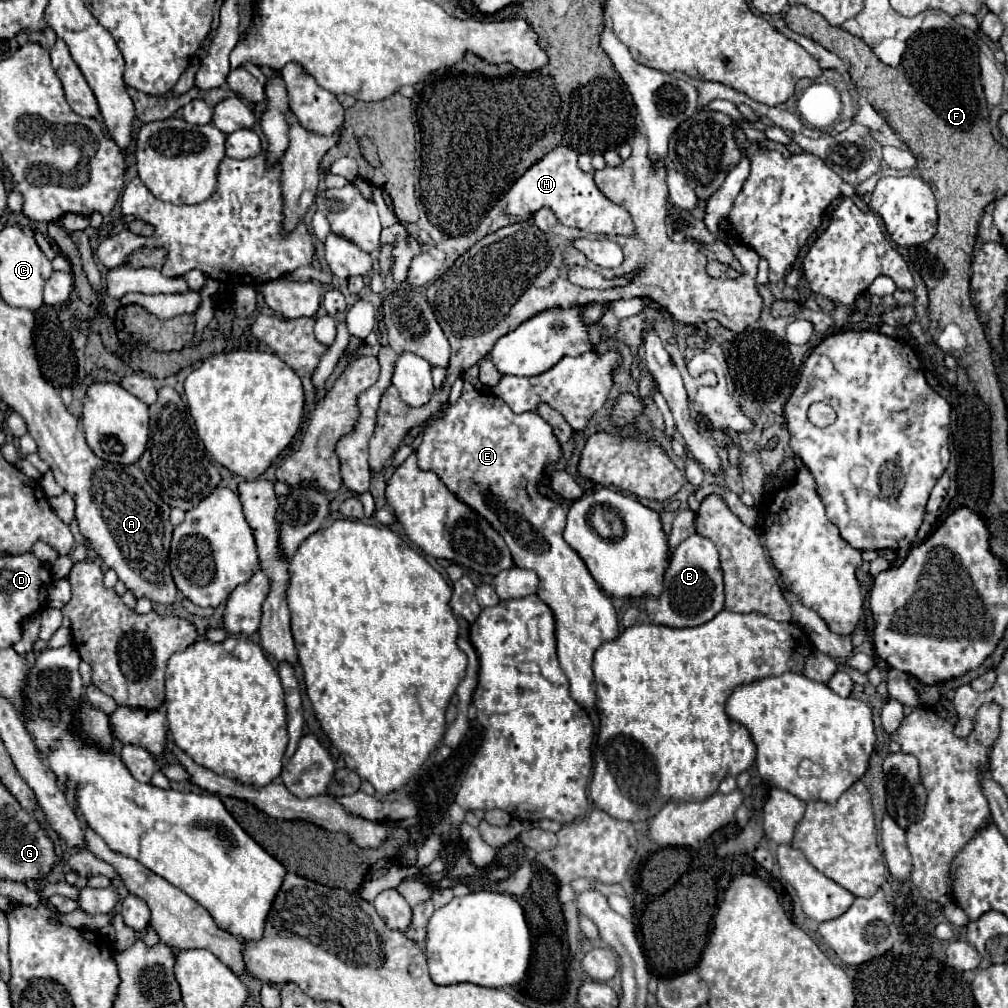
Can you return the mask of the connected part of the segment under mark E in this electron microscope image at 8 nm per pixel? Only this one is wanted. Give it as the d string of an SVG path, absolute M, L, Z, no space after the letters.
M463 391L463 395L443 411L443 417L431 419L425 425L421 445L417 449L417 465L423 471L433 471L447 489L465 505L469 505L477 515L481 515L507 543L511 557L517 567L531 569L539 577L537 595L549 605L555 617L555 637L557 637L557 657L563 673L569 679L571 697L587 707L595 707L595 679L593 679L593 653L595 649L617 637L617 613L611 599L601 591L601 587L591 577L589 569L581 557L563 541L565 527L565 509L541 495L539 481L547 463L553 463L559 457L559 443L553 435L553 429L533 411L515 415L507 403L495 395L481 395L479 391Z

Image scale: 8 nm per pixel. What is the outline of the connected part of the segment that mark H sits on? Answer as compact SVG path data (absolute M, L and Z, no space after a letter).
M565 145L555 147L543 159L539 159L531 169L511 185L511 189L501 197L503 215L525 217L537 213L541 207L549 207L563 225L585 229L597 235L625 235L635 237L635 227L631 215L611 199L603 197L595 185L593 173L585 173L577 165L577 153Z

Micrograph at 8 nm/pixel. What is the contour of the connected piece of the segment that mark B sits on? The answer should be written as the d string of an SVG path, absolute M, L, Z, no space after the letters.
M691 535L673 553L665 571L661 595L649 595L645 599L645 613L657 625L667 627L697 627L711 621L725 607L725 583L719 565L719 553L711 539L703 535Z

